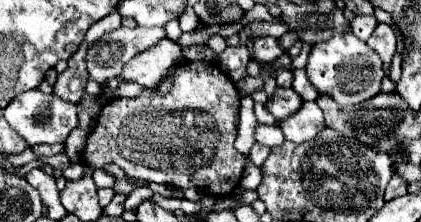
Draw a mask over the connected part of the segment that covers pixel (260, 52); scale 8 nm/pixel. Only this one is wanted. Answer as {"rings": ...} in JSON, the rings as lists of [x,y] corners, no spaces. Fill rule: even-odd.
{"rings":[[[263,36],[263,38],[255,38],[255,58],[259,62],[275,62],[279,56],[283,56],[285,50],[283,46],[279,44],[277,38],[271,38],[271,36]]]}

